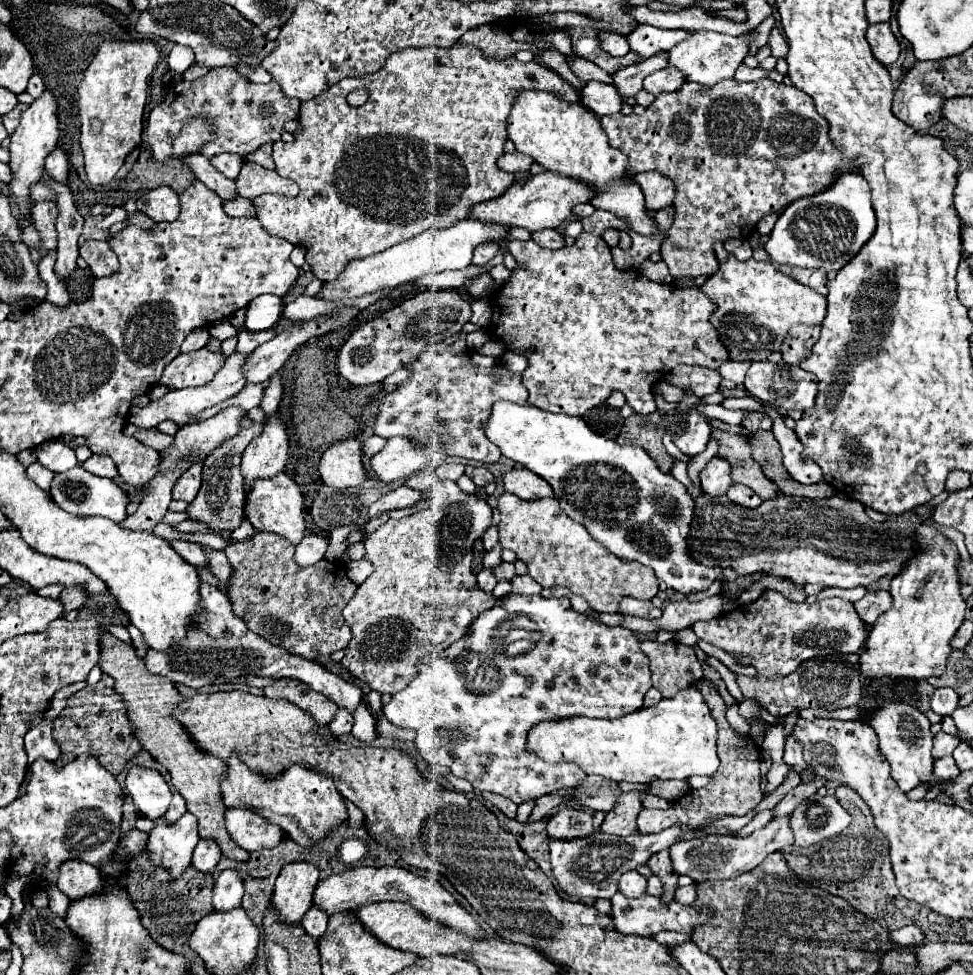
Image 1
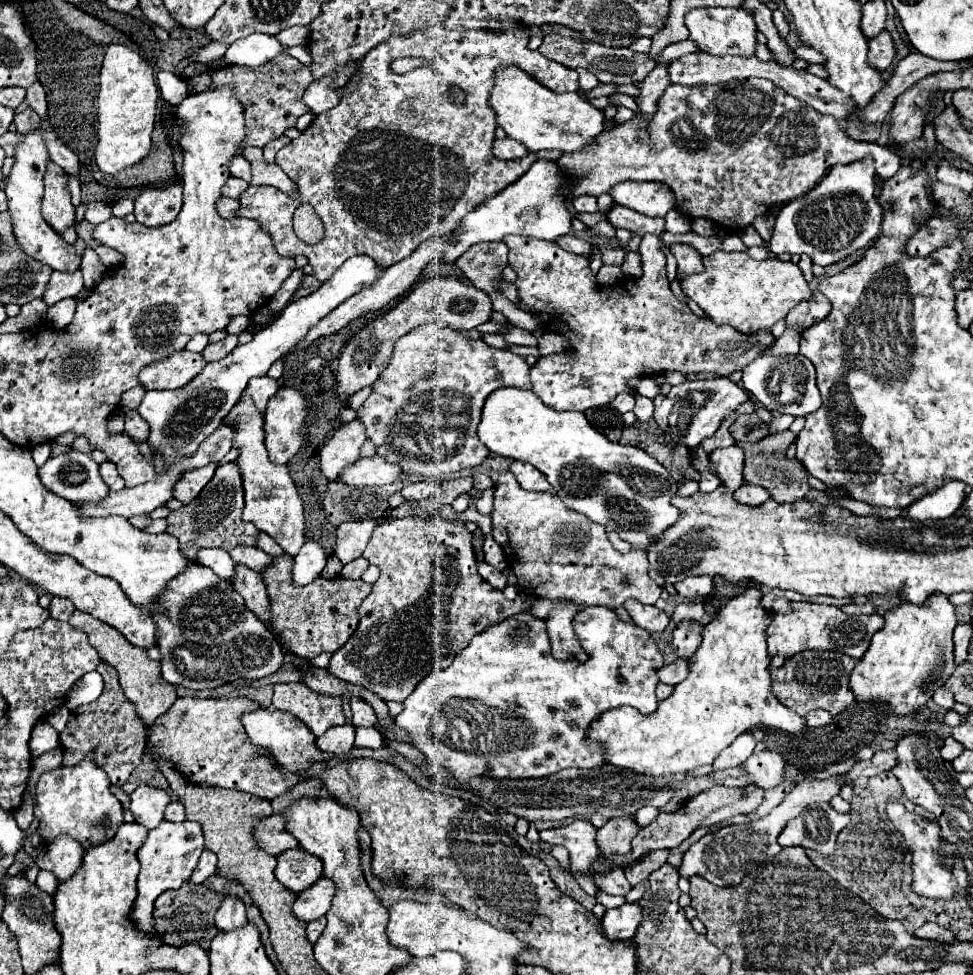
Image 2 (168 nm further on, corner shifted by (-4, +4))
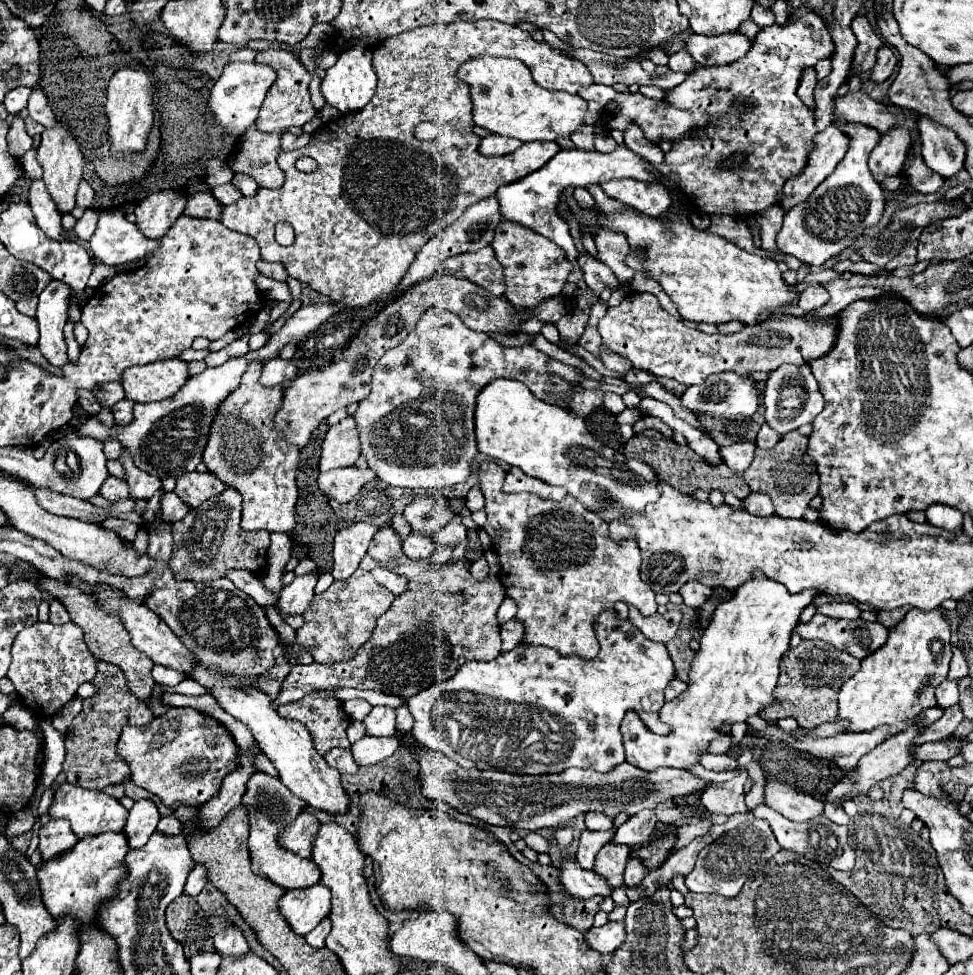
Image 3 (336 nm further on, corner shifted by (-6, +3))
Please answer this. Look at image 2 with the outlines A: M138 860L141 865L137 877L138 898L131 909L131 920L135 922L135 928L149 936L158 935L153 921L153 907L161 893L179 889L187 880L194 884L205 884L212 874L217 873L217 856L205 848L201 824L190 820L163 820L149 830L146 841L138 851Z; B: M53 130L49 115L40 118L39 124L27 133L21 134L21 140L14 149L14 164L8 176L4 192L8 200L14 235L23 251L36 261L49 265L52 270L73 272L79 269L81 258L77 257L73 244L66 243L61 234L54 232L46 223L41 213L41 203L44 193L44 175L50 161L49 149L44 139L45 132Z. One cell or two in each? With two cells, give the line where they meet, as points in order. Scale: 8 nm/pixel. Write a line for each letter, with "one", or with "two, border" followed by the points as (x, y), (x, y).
A: two, border (205, 848), (199, 855), (195, 867), (188, 877), (189, 879)
B: one

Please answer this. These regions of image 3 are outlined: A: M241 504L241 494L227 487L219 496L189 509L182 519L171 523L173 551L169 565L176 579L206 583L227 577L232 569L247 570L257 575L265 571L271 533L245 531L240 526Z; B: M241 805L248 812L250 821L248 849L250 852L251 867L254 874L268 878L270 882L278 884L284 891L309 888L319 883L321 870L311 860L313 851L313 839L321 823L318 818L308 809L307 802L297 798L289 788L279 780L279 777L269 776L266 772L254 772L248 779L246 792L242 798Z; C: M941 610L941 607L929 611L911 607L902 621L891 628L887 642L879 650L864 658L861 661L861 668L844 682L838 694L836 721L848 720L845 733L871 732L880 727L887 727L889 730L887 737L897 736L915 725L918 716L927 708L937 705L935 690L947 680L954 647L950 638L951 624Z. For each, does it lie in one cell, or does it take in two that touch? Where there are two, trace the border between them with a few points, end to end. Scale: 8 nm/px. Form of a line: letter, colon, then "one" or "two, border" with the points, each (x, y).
A: one
B: two, border (308, 809), (303, 810), (280, 833), (278, 842), (285, 849), (300, 857), (310, 859)
C: one

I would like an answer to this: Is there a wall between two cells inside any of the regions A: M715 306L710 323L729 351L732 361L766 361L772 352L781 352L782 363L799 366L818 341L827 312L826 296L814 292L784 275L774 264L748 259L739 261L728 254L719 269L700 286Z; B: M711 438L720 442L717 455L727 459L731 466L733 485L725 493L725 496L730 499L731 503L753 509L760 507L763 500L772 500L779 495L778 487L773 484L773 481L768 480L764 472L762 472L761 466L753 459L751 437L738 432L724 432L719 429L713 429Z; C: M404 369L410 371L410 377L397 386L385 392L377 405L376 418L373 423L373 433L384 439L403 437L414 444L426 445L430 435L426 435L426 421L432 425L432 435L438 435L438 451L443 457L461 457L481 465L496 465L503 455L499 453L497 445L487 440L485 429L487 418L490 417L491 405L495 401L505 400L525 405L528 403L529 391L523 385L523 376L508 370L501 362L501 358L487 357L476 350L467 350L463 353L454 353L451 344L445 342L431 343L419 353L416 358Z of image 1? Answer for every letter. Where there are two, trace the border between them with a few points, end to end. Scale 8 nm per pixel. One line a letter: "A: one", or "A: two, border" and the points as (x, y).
A: two, border (820, 325), (794, 324), (786, 332), (786, 336), (780, 345), (780, 351)
B: two, border (733, 483), (745, 484), (762, 500)
C: one

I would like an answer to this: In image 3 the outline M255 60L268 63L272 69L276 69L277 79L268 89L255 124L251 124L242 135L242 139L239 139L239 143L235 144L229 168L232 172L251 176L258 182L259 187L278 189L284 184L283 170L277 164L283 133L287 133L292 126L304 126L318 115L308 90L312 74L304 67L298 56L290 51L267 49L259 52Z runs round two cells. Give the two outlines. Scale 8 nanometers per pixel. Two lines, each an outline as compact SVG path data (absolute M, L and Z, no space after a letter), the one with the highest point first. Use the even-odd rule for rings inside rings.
M267 49L259 52L255 60L268 63L272 69L277 70L277 79L268 89L255 122L257 130L260 130L261 133L287 133L292 126L302 127L311 118L318 115L308 90L312 74L304 67L297 55L281 49Z
M251 124L234 146L233 156L229 160L230 170L251 176L262 188L282 187L284 174L277 164L282 135L283 133L261 133L256 124Z

